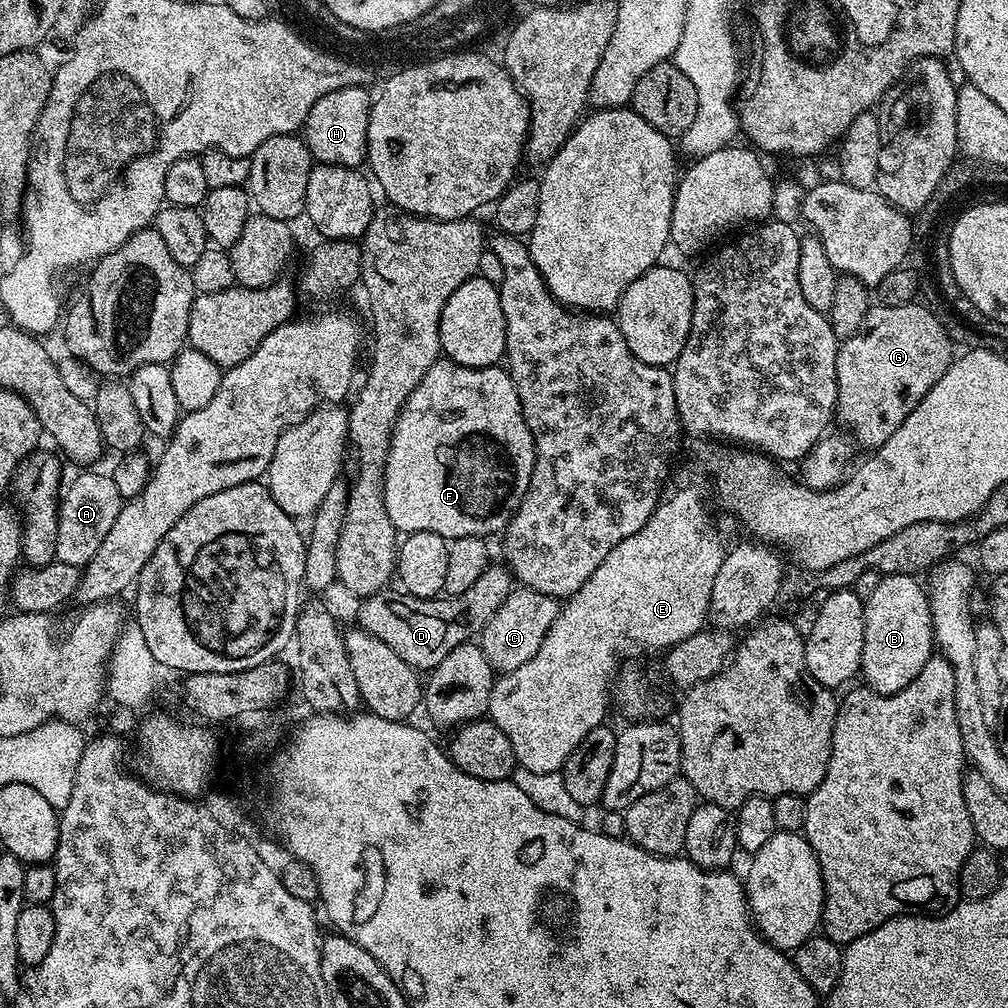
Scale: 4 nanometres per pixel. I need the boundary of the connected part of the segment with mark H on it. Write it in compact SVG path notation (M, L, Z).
M367 87L339 88L330 94L322 94L322 98L314 102L302 129L302 139L311 150L313 161L355 169L367 161L368 123L373 101L368 91Z

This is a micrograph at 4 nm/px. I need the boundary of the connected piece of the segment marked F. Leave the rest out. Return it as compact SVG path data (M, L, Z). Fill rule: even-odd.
M441 358L436 361L434 366L430 366L430 370L426 370L426 378L422 378L422 382L418 382L418 386L414 386L410 398L406 398L404 409L400 411L400 417L396 419L396 425L392 427L388 457L384 463L386 514L390 514L390 522L396 527L397 533L429 532L430 534L438 534L442 539L449 542L467 536L488 538L491 537L491 532L503 533L504 529L508 527L508 523L512 521L516 507L520 505L530 486L535 457L534 438L526 426L526 418L522 414L518 390L514 386L510 373L500 366L467 368L466 366L458 366L454 361L447 358Z

